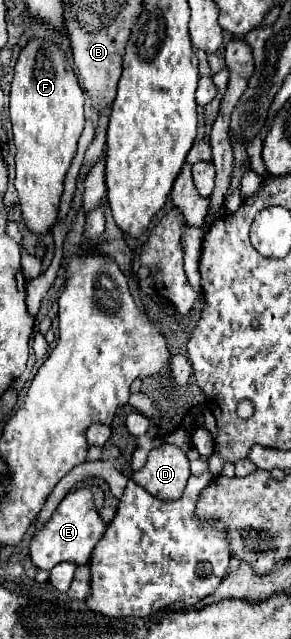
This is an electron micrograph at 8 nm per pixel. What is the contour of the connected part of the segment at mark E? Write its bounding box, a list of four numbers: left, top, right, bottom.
[30,488,106,570]

